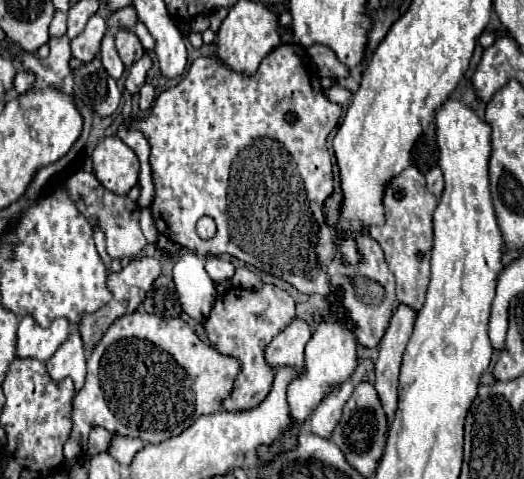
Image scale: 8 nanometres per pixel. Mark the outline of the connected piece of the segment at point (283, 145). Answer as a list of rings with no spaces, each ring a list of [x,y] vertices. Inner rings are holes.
[[[289,42],[273,48],[253,76],[237,74],[215,58],[197,58],[179,84],[157,96],[149,116],[127,118],[125,126],[139,130],[151,146],[149,162],[155,182],[151,212],[159,234],[203,256],[231,254],[263,272],[287,280],[303,294],[317,292],[325,298],[331,290],[341,290],[345,314],[357,322],[355,332],[359,344],[375,348],[393,314],[395,278],[383,258],[381,246],[369,234],[357,236],[363,262],[341,264],[337,246],[339,232],[327,226],[323,216],[323,202],[333,192],[327,136],[340,119],[341,106],[323,94],[317,68],[309,63],[307,50]],[[287,114],[295,116],[293,124],[287,120]],[[221,138],[225,138],[225,148],[217,146]],[[201,216],[211,216],[217,224],[217,234],[211,240],[201,240],[195,232]]]

